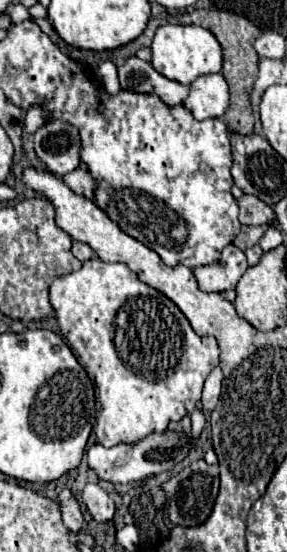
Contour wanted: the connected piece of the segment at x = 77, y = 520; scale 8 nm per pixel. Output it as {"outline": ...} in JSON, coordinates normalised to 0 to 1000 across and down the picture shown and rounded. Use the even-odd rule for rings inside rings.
{"outline":[[[244,888],[209,891],[209,924],[216,924],[216,942],[223,942],[230,957],[251,964],[279,964],[286,949],[293,949],[293,935]]]}

